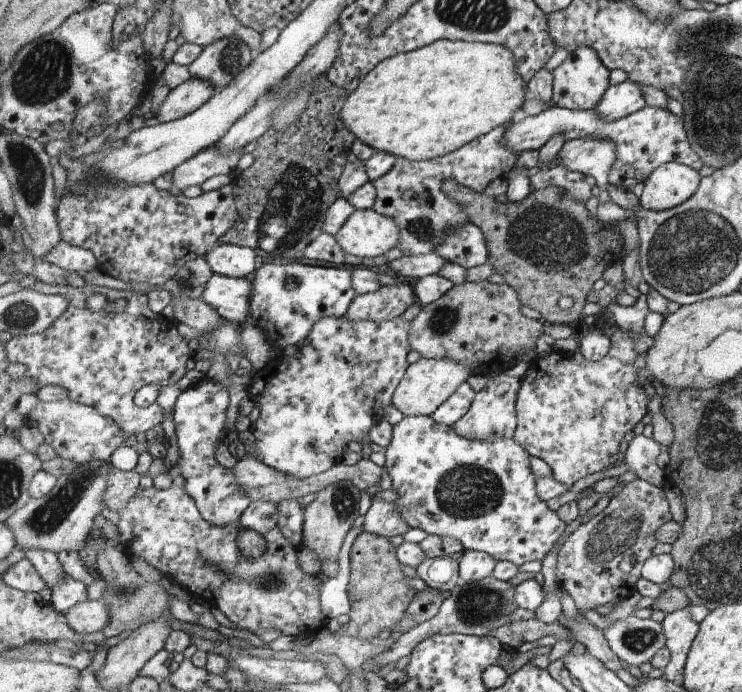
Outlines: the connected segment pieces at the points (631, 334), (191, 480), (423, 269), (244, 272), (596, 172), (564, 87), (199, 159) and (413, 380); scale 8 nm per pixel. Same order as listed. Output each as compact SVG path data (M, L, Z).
M619 329L612 334L611 338L611 350L603 360L591 362L591 360L587 360L583 357L583 360L579 363L575 362L571 354L559 350L549 350L548 354L545 356L537 355L535 360L529 364L530 367L527 372L522 376L521 388L519 388L517 400L518 427L516 428L514 439L519 442L527 452L530 452L532 456L537 456L547 462L551 467L551 470L553 470L553 478L561 482L561 484L565 484L568 491L570 491L571 487L575 486L579 480L583 480L583 478L587 478L587 476L593 476L593 474L599 474L601 470L617 465L623 460L622 455L619 452L619 448L621 448L619 442L623 442L623 438L627 436L627 432L631 432L631 430L645 418L645 414L648 414L648 404L651 400L647 400L647 396L645 396L644 389L642 388L643 385L639 384L639 376L637 376L637 374L640 369L635 367L637 356L641 356L639 350L637 350L637 346L639 346L639 344L637 344L639 335L634 331Z
M200 381L195 387L187 389L178 396L173 412L176 442L179 448L179 459L176 464L179 466L182 476L185 478L185 487L189 496L195 500L197 508L202 512L203 518L215 526L227 526L239 524L243 513L251 506L252 500L245 494L245 490L239 488L237 476L231 468L225 468L215 460L217 445L221 440L221 432L225 428L227 420L227 408L229 408L229 390L227 386L217 381Z
M436 252L424 255L404 255L390 262L389 266L395 274L407 278L423 278L429 275L437 275L437 272L447 264L448 260L441 258Z
M221 244L207 254L214 273L237 278L252 278L257 272L257 251L251 247Z
M595 136L568 140L563 144L558 162L571 171L593 176L595 186L606 191L610 182L613 164L617 160L617 144L611 140L601 140Z
M589 46L578 48L553 71L553 104L578 111L595 109L610 88L611 70L599 58L599 52Z
M215 145L203 149L198 155L188 159L172 172L172 185L169 194L177 197L183 194L189 186L203 184L205 180L213 178L216 174L232 174L237 168L237 162L243 156L243 148L223 156L215 150Z
M420 358L409 366L405 378L397 387L393 395L393 406L404 417L432 416L441 404L445 404L459 390L461 384L465 384L471 374L469 368L465 368L463 364L459 364L455 360L449 360L449 358Z

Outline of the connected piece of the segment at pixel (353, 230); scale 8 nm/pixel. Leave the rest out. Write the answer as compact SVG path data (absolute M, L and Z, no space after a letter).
M374 208L355 209L345 226L334 236L347 254L377 258L397 248L401 228L395 218L385 216Z

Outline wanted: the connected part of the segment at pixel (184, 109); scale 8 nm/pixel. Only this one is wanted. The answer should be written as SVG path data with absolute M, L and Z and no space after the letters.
M189 78L175 90L170 90L156 117L161 123L185 118L205 106L217 92L218 89L207 80Z

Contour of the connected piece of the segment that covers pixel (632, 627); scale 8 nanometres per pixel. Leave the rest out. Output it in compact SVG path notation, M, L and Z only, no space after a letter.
M630 614L605 629L604 634L617 656L637 667L650 662L667 644L663 624L652 617L643 619Z

